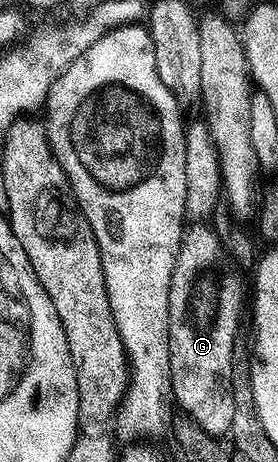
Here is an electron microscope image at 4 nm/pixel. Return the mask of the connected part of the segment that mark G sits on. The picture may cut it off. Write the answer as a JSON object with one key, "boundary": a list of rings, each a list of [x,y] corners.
{"boundary":[[[196,222],[191,226],[185,227],[184,237],[180,240],[180,253],[174,262],[174,270],[170,278],[170,302],[168,303],[168,345],[170,346],[170,378],[172,379],[172,395],[175,403],[180,403],[179,411],[185,416],[189,416],[202,430],[206,430],[212,436],[221,438],[227,437],[232,430],[234,422],[234,394],[232,393],[232,354],[237,351],[236,331],[240,328],[240,303],[245,303],[246,292],[240,285],[240,280],[236,277],[237,269],[233,267],[227,256],[224,254],[222,242],[216,236],[216,231],[204,222]]]}

